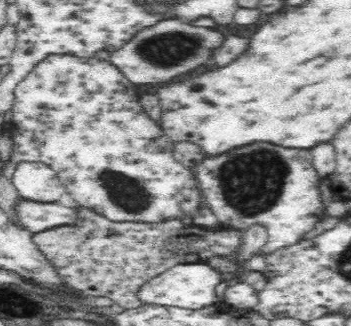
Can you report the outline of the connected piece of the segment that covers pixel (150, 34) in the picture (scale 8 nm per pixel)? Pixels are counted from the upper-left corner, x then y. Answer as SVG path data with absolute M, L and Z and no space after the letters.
M159 21L128 41L119 51L111 55L111 63L133 83L159 83L197 67L207 59L207 49L219 41L221 35L207 31L205 27L190 25L188 21Z

